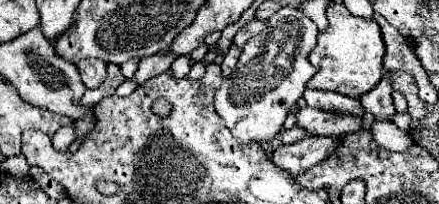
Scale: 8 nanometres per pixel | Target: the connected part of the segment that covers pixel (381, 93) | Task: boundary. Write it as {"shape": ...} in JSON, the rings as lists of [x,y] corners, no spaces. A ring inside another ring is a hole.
{"shape":[[[385,72],[381,82],[373,90],[369,90],[369,94],[363,94],[361,104],[365,112],[373,114],[375,120],[391,120],[395,114],[391,92],[393,92],[393,86],[389,82],[389,72]]]}

